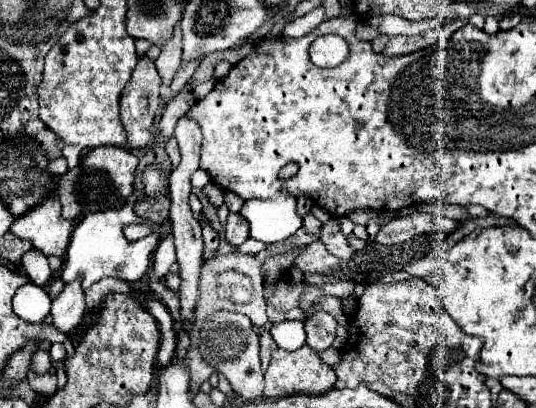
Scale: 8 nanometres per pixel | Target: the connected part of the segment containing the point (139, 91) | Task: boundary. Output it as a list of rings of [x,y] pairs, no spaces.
[[[141,58],[121,94],[121,122],[129,148],[143,148],[151,138],[153,116],[159,108],[161,78],[151,58]]]

